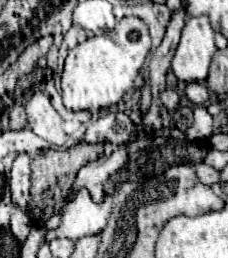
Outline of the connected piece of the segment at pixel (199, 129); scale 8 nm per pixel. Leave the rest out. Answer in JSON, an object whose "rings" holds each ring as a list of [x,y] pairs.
{"rings":[[[198,105],[194,109],[194,125],[186,131],[188,141],[196,143],[206,143],[212,135],[212,115],[206,111],[206,107]]]}

